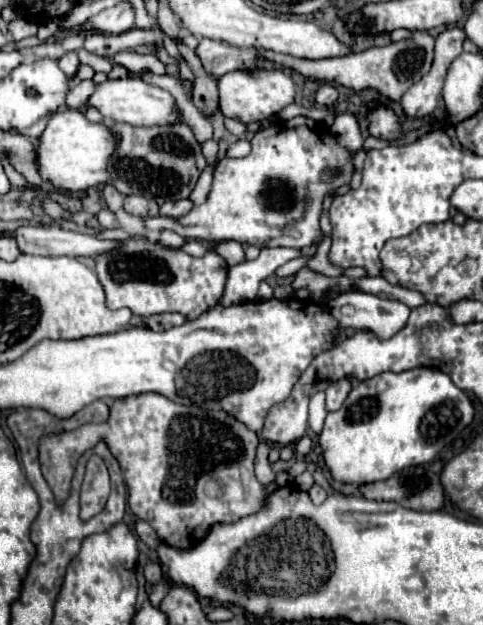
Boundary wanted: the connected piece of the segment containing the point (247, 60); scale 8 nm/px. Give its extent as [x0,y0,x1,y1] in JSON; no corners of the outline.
[195,38,263,78]

